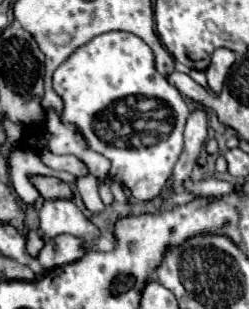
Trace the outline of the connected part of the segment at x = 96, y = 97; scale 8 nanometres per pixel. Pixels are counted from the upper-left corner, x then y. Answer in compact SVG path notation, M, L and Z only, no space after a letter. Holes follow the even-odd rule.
M129 32L95 36L55 70L53 90L65 104L61 122L81 128L89 148L111 160L109 178L125 184L133 198L153 200L167 184L183 150L183 128L185 118L189 118L189 108L179 90L155 70L153 50ZM129 96L141 98L145 110L105 114L115 102ZM135 136L139 136L139 144L133 140ZM143 138L151 138L151 142L145 144Z

